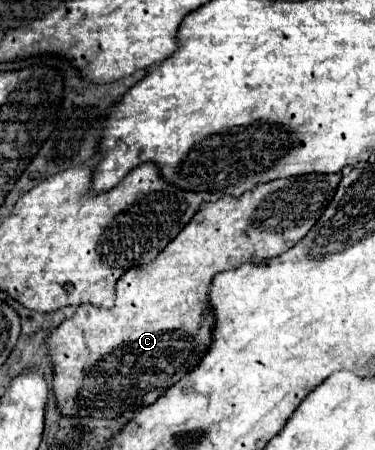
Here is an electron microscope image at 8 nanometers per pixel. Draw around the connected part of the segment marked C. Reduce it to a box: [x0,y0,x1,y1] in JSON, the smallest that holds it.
[46,174,340,418]

